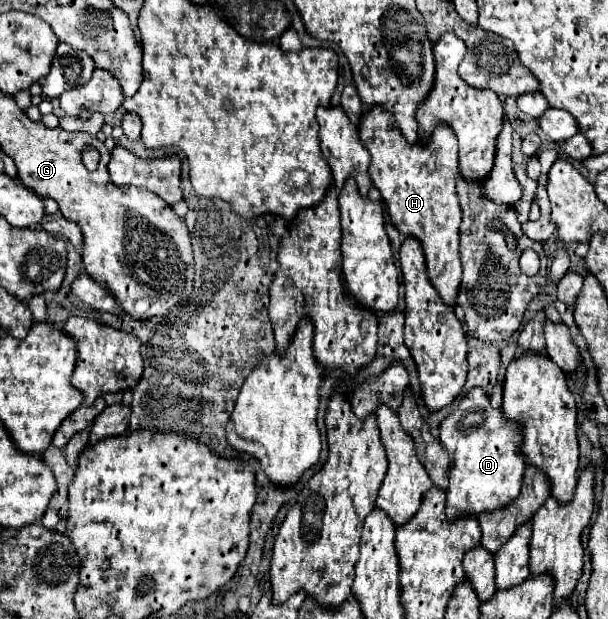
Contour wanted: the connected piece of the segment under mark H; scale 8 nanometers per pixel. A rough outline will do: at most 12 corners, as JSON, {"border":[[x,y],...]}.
{"border":[[392,113],[358,131],[392,225],[420,241],[432,287],[462,281],[456,135],[408,145]]}

